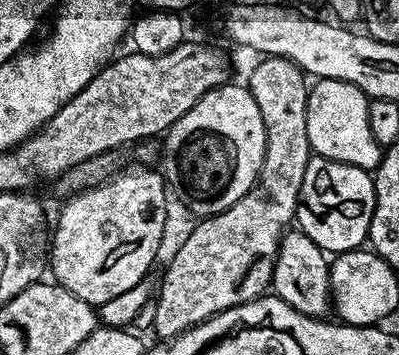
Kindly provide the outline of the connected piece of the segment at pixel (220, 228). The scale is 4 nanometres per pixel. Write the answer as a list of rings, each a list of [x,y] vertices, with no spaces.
[[[267,57],[259,59],[251,78],[245,81],[253,99],[257,99],[257,108],[261,110],[261,119],[265,123],[265,159],[255,185],[225,211],[212,217],[196,220],[191,234],[179,245],[179,250],[171,257],[167,270],[163,273],[163,282],[157,285],[157,296],[153,301],[155,309],[156,338],[170,339],[180,337],[185,330],[194,325],[208,321],[226,309],[244,305],[264,296],[272,288],[271,276],[275,270],[275,260],[279,254],[279,245],[283,242],[283,234],[295,221],[295,208],[299,202],[301,183],[305,179],[307,165],[311,162],[312,152],[309,143],[309,131],[305,131],[305,115],[307,114],[308,78],[303,70],[284,57]]]

